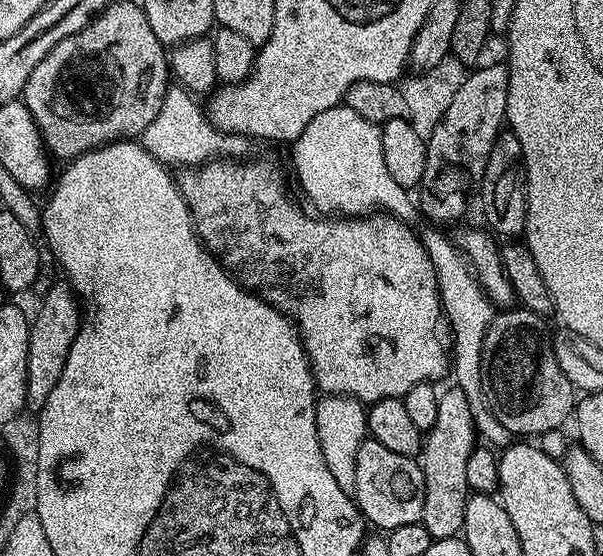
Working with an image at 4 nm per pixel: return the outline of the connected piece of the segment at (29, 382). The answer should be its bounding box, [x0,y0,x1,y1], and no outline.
[24,283,82,413]

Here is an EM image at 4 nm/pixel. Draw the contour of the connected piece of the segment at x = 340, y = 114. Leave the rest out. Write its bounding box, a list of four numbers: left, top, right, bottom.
[291,106,414,218]

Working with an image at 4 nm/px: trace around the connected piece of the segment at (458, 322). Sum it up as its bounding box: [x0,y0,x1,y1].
[422,229,514,450]

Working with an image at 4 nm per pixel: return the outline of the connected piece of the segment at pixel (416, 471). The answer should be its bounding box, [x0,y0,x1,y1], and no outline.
[351,438,424,530]

